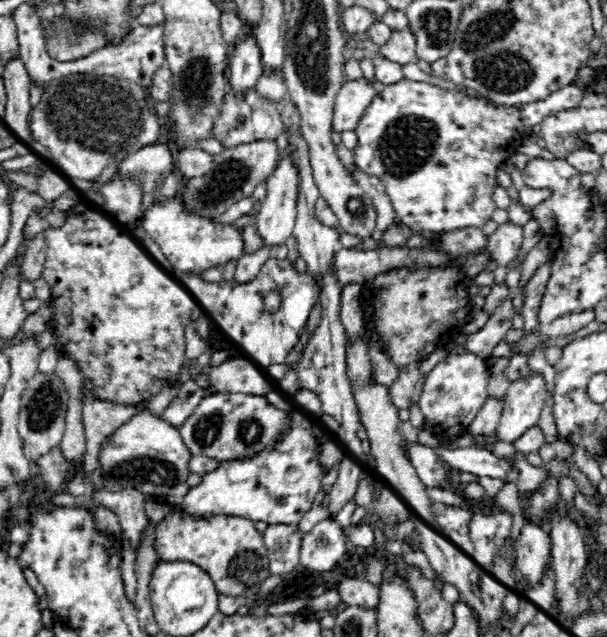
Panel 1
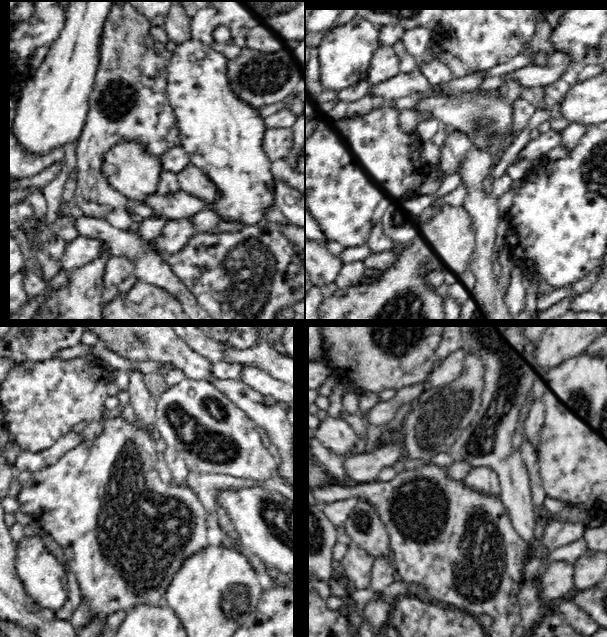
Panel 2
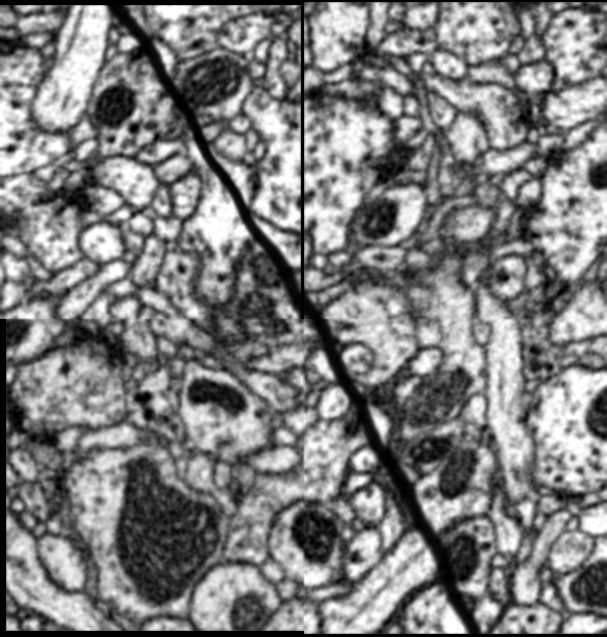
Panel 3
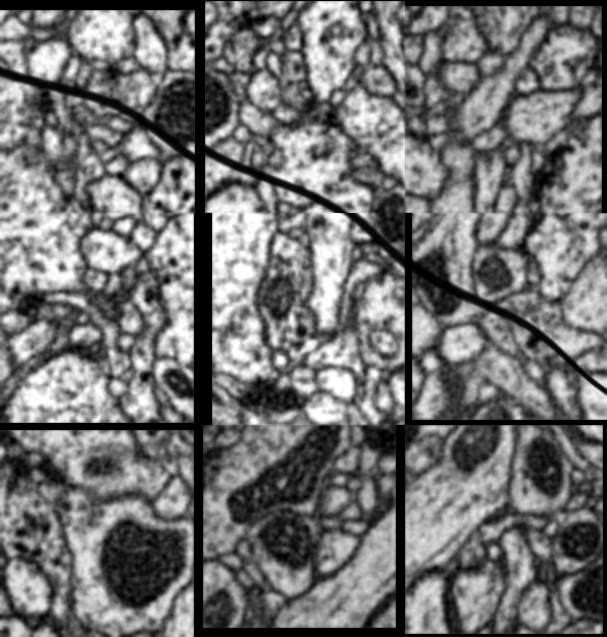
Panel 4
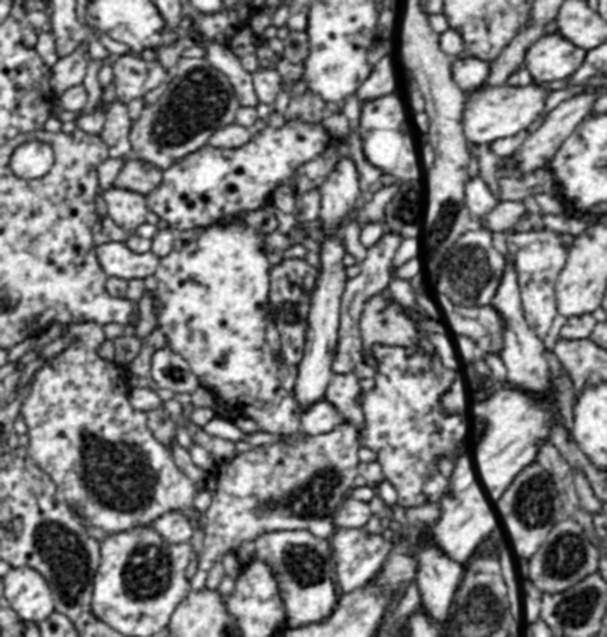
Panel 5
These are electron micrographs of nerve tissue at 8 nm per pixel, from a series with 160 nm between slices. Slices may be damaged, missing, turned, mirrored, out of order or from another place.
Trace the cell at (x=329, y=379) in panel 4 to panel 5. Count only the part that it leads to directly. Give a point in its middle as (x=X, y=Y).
(x=344, y=392)

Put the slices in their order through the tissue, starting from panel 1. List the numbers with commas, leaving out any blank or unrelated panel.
1, 2, 3, 4, 5

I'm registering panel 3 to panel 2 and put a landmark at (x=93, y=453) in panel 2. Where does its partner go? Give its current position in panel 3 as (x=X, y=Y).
(x=108, y=441)

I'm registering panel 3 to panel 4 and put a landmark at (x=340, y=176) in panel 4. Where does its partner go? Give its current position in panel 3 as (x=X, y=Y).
(x=331, y=171)

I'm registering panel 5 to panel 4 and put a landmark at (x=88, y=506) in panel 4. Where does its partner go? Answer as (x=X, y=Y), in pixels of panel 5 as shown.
(x=99, y=505)

